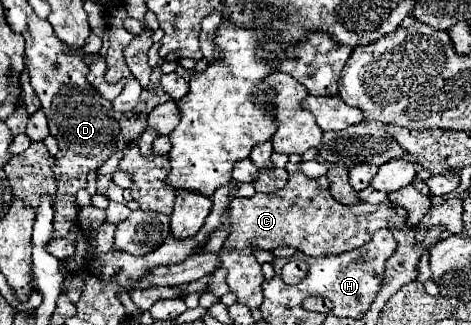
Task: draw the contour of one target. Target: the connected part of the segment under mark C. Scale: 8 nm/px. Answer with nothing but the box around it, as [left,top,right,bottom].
[221,162,407,309]

